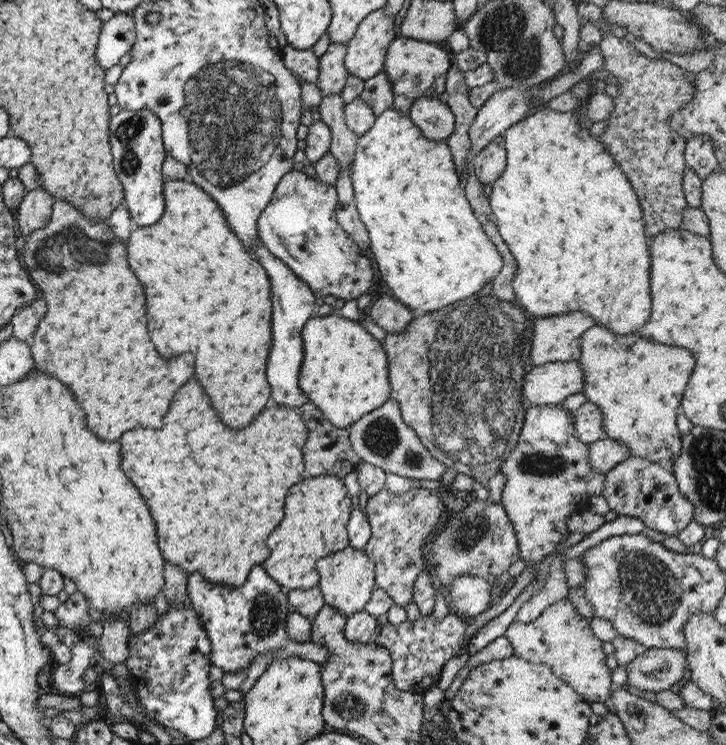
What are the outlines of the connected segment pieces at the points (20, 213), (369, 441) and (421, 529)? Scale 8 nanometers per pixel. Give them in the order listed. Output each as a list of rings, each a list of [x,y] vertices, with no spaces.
[[[40,186],[26,191],[15,212],[20,233],[26,238],[33,230],[43,228],[51,217],[53,198]]]
[[[389,398],[381,406],[364,414],[348,429],[348,440],[360,461],[381,468],[385,474],[397,474],[408,479],[440,480],[447,467],[424,448],[415,432],[401,419],[395,400]]]
[[[384,486],[366,502],[365,515],[371,534],[361,550],[373,564],[374,586],[385,590],[392,604],[405,607],[412,600],[413,583],[425,566],[425,544],[434,536],[447,515],[440,501],[442,496],[442,490],[419,487],[401,494],[391,494]]]

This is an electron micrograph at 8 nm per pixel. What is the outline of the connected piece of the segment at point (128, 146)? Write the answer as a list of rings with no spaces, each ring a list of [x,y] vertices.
[[[120,110],[109,119],[108,140],[113,170],[123,186],[122,202],[134,226],[151,226],[164,209],[161,165],[165,160],[160,122],[149,110]]]

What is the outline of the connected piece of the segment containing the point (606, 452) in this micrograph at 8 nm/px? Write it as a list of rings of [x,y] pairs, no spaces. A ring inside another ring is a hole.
[[[607,438],[588,443],[588,464],[595,473],[606,474],[625,458],[628,458],[628,451],[621,443]]]

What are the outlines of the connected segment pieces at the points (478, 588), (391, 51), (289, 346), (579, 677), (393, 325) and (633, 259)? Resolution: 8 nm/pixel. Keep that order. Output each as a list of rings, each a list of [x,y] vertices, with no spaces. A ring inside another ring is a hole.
[[[460,575],[453,579],[448,599],[450,609],[455,614],[473,620],[477,614],[481,614],[491,605],[490,583],[470,575]]]
[[[393,37],[387,45],[382,72],[391,84],[393,110],[408,116],[409,106],[415,98],[439,98],[444,91],[449,66],[449,52],[445,45],[415,40],[409,37]]]
[[[259,238],[255,240],[251,250],[255,250],[255,260],[263,266],[269,276],[269,284],[271,284],[273,324],[271,324],[271,348],[269,348],[267,364],[265,364],[265,378],[271,388],[271,400],[281,406],[299,408],[301,404],[307,402],[307,398],[297,388],[297,374],[299,374],[299,366],[301,366],[301,358],[303,358],[300,330],[305,321],[314,314],[313,300],[315,298],[310,288],[305,286],[305,282],[301,278],[297,278],[285,262],[275,258]]]
[[[567,597],[551,602],[541,614],[527,624],[511,622],[503,637],[511,644],[512,654],[527,662],[545,664],[551,672],[567,683],[587,703],[608,702],[614,686],[605,664],[602,642],[589,628],[589,619],[575,612]]]
[[[391,292],[376,296],[368,314],[379,328],[389,334],[403,332],[414,315],[407,306],[397,302]]]
[[[543,106],[502,133],[505,166],[503,174],[491,185],[488,202],[499,239],[505,242],[516,264],[511,281],[512,302],[528,316],[545,318],[583,312],[612,334],[634,333],[651,313],[651,254],[642,210],[631,182],[613,162],[613,156],[603,150],[600,135],[588,135],[579,126],[577,115],[572,110],[557,112]]]

